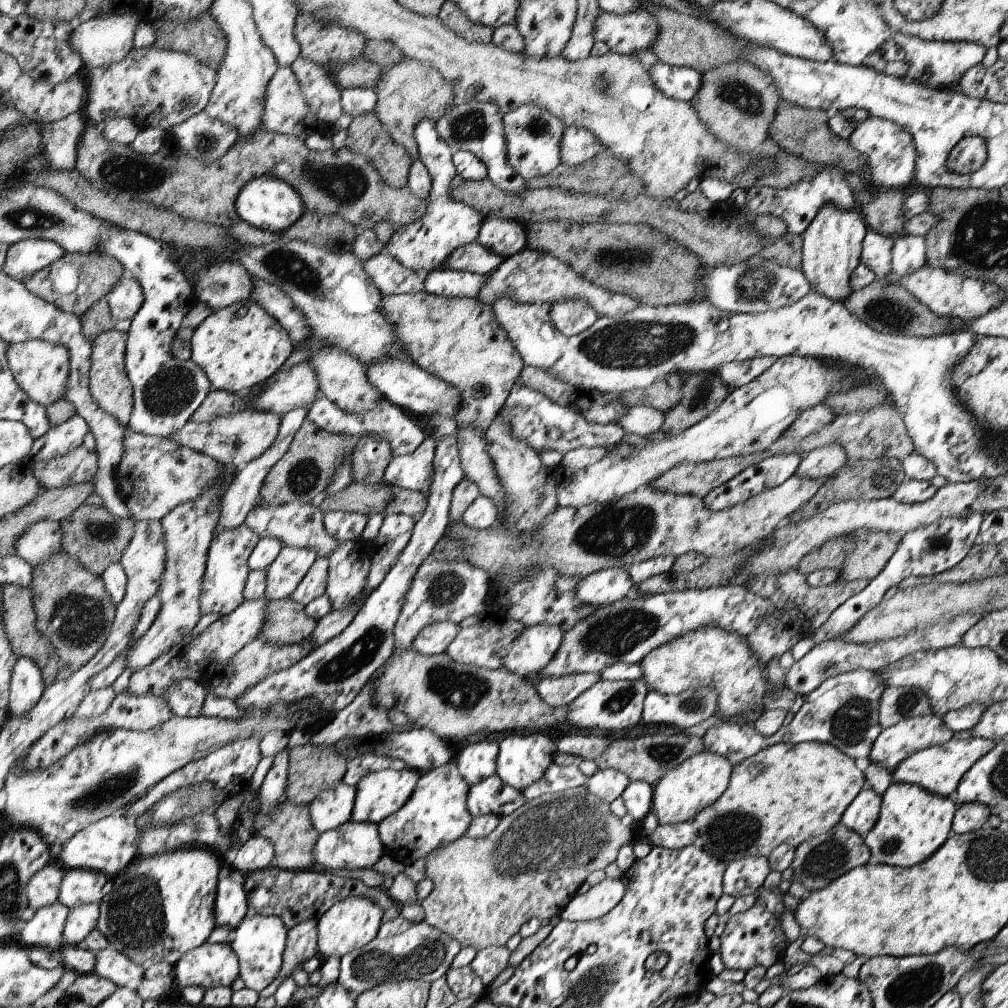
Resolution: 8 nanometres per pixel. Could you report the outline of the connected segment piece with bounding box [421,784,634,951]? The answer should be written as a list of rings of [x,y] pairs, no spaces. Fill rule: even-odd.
[[[586,784],[564,792],[542,794],[538,798],[526,801],[520,808],[511,812],[508,816],[501,817],[494,832],[486,836],[486,838],[475,839],[464,835],[462,838],[458,838],[456,842],[450,842],[448,846],[438,848],[438,850],[434,850],[432,854],[426,856],[426,877],[433,882],[434,888],[432,893],[424,900],[421,900],[425,914],[424,921],[426,924],[449,934],[462,948],[476,948],[479,951],[489,946],[503,947],[520,930],[520,926],[528,922],[528,920],[532,918],[538,918],[540,921],[550,920],[553,916],[559,916],[570,902],[570,899],[575,897],[577,890],[586,878],[596,870],[604,870],[608,864],[617,859],[618,851],[622,846],[631,844],[634,836],[633,820],[628,814],[622,818],[616,816],[607,803],[600,798],[596,798],[592,792],[589,792]]]

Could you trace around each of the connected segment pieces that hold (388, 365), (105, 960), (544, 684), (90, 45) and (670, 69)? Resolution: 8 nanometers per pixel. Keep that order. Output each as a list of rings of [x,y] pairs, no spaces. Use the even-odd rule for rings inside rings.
[[[384,358],[380,362],[374,362],[372,366],[366,366],[366,370],[370,384],[382,392],[382,397],[404,410],[408,408],[410,412],[420,414],[420,416],[444,416],[452,420],[455,420],[460,410],[460,404],[462,404],[460,392],[452,388],[448,382],[444,382],[442,378],[428,374],[412,360]]]
[[[112,945],[96,954],[94,973],[107,978],[116,984],[117,988],[128,988],[136,991],[146,978],[146,968],[138,966],[133,959],[129,959],[122,951]]]
[[[599,673],[566,674],[561,677],[542,678],[534,684],[540,698],[550,706],[566,706],[578,694],[586,692],[595,682],[599,681]]]
[[[130,11],[106,14],[81,23],[70,38],[70,44],[80,54],[83,65],[88,69],[108,67],[121,62],[134,49],[134,36],[141,20]]]
[[[660,62],[648,70],[650,80],[658,90],[674,100],[691,101],[702,86],[702,73],[690,67],[679,67]]]

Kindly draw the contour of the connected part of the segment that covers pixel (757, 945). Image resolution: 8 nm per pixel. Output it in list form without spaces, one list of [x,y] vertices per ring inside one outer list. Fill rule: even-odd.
[[[760,886],[755,895],[756,901],[750,910],[731,916],[720,936],[719,953],[723,966],[730,970],[744,970],[746,973],[759,964],[768,969],[777,961],[782,962],[786,947],[789,945],[780,923],[780,916],[786,912],[784,893],[778,886],[772,888]]]

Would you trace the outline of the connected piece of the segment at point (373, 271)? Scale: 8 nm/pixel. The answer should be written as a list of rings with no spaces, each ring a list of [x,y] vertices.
[[[382,251],[363,262],[364,270],[382,294],[416,294],[425,290],[424,282],[414,270],[404,267],[396,258]]]

